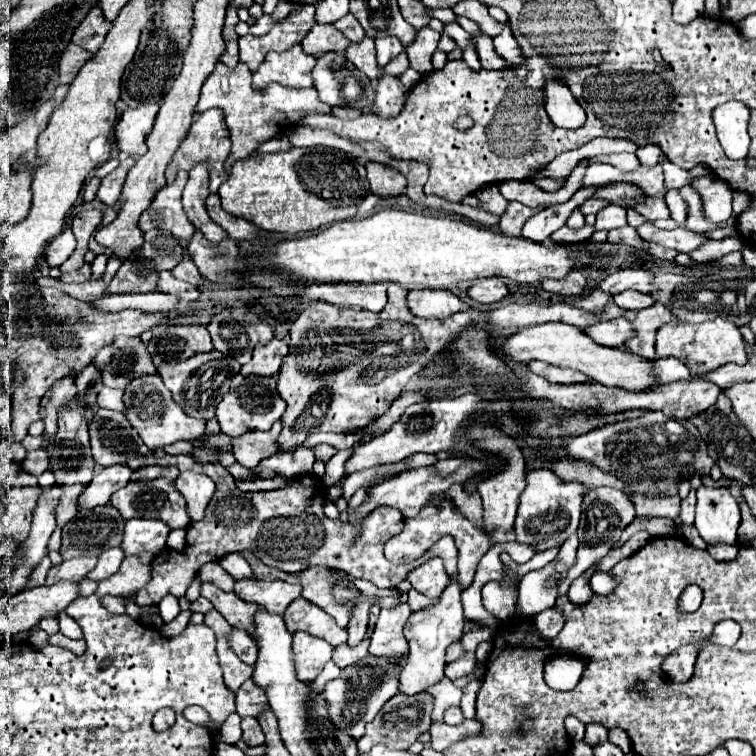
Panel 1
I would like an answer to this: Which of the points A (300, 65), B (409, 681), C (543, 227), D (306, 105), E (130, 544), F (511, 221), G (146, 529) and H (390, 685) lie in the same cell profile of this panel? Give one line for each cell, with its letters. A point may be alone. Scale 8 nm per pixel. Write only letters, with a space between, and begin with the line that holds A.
A
B
C
D
E G
F
H

